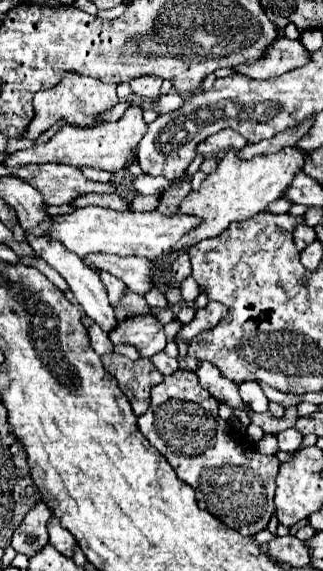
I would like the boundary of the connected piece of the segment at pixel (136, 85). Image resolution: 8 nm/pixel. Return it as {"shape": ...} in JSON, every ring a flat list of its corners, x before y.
{"shape":[[148,75,148,77,140,77,136,81,130,81,132,91,136,95,152,99,152,103,158,103,158,99,160,99,160,85,162,85,162,79,156,75]]}

